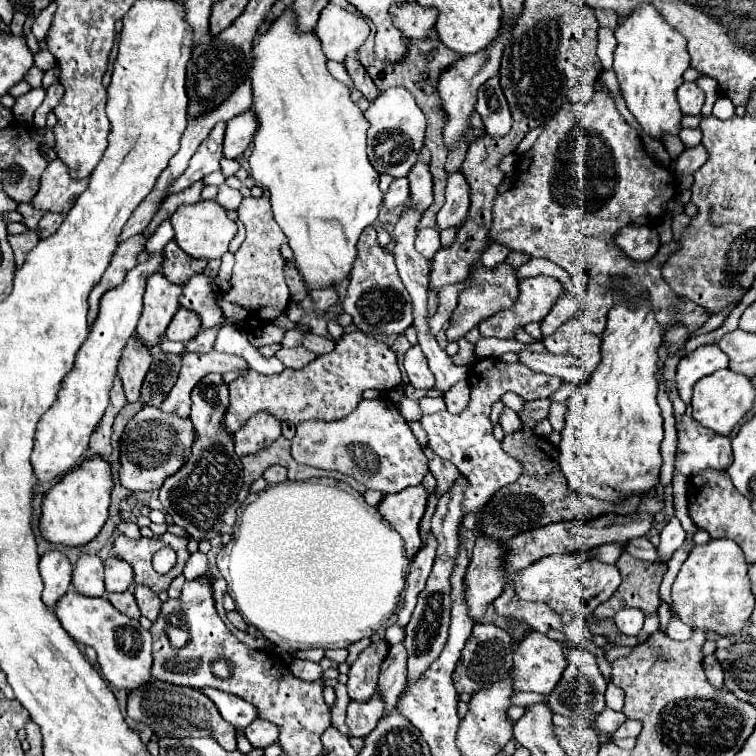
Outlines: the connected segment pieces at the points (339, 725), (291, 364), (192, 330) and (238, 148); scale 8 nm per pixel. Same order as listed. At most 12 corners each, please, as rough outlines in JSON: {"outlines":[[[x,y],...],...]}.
{"outlines":[[[345,684],[335,686],[337,700],[331,706],[331,724],[347,734],[345,710],[349,696]],[[305,348],[275,354],[287,368],[303,368],[315,360]],[[179,308],[167,326],[169,340],[189,342],[201,328],[201,318]],[[251,108],[225,128],[225,158],[239,158],[253,142],[257,116]]]}

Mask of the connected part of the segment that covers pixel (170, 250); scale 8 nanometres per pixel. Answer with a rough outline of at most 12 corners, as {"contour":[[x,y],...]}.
{"contour":[[173,240],[165,246],[161,274],[173,284],[187,284],[207,266],[189,258]]}

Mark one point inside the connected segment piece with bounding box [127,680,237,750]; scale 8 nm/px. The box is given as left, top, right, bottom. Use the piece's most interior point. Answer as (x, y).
(180, 711)

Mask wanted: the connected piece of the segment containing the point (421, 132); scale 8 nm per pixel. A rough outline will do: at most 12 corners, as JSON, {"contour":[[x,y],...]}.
{"contour":[[401,86],[363,112],[367,156],[379,174],[407,176],[425,116]]}

